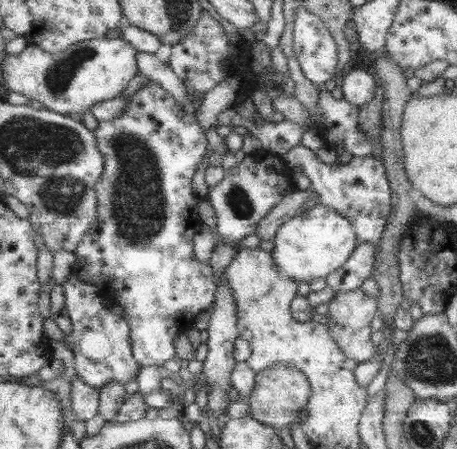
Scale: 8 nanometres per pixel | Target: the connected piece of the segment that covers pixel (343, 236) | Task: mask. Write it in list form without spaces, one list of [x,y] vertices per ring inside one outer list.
[[[315,204],[278,226],[273,236],[273,247],[268,253],[272,253],[276,269],[284,273],[284,276],[298,283],[309,283],[314,278],[324,278],[340,268],[356,246],[356,233],[352,229],[352,223],[334,210]]]

